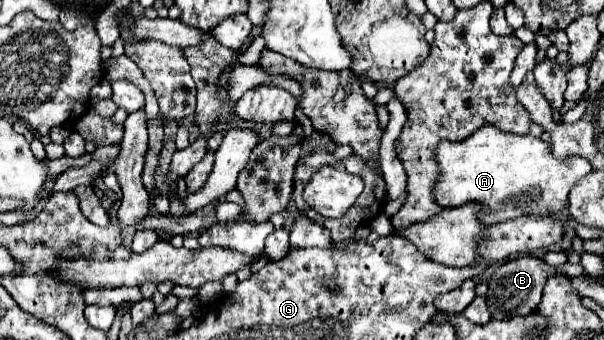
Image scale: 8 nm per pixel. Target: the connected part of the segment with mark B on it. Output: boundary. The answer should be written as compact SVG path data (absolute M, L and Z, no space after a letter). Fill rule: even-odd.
M517 256L515 260L509 260L509 262L497 266L493 276L487 280L487 284L489 284L487 306L489 306L491 316L497 320L505 320L515 314L527 316L527 314L535 312L535 308L541 302L541 292L547 282L547 276L555 276L555 274L561 274L561 272L557 268L545 264L537 256ZM497 294L501 294L501 296L497 296Z

